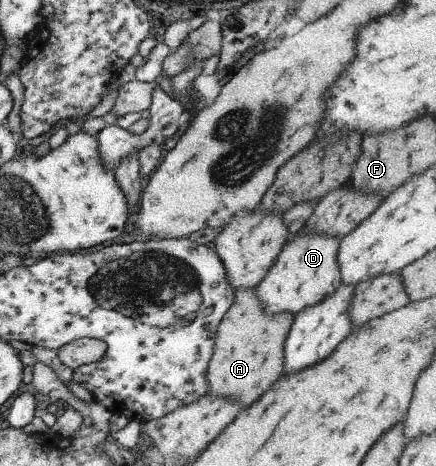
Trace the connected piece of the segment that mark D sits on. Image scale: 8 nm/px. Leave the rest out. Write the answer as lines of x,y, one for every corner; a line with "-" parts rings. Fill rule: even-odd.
299,231
289,236
289,239
275,256
275,262
257,284
256,296
265,314
297,314
311,304
319,304
325,296
335,292
341,281
339,266
337,266
337,250
341,237
327,234
299,234

